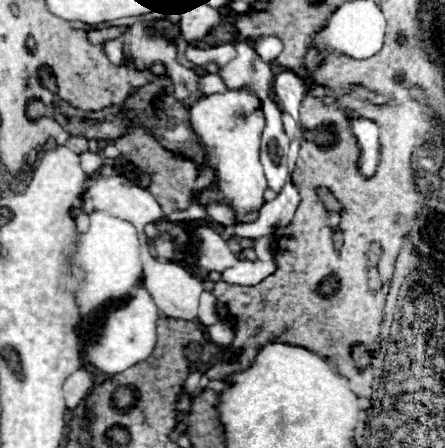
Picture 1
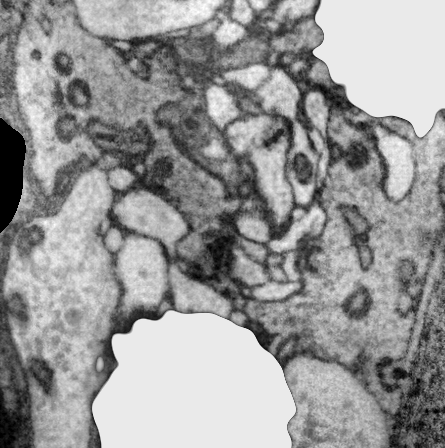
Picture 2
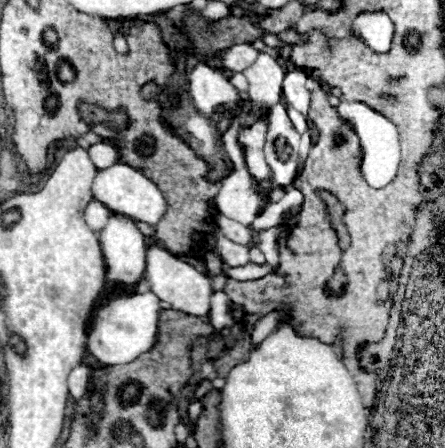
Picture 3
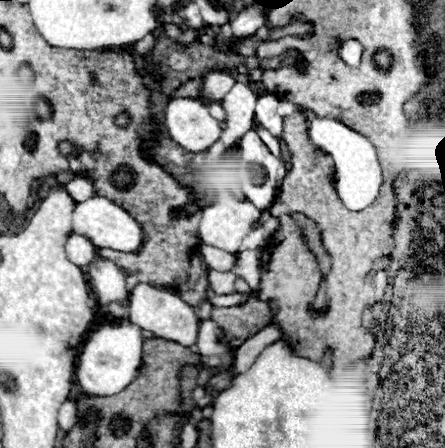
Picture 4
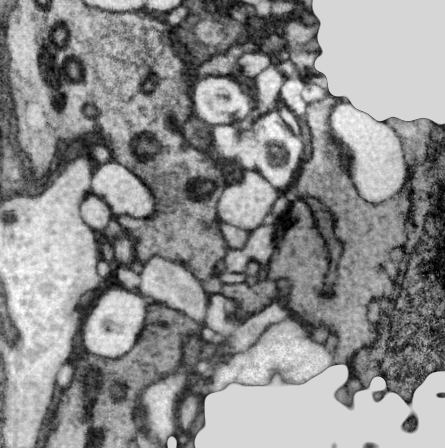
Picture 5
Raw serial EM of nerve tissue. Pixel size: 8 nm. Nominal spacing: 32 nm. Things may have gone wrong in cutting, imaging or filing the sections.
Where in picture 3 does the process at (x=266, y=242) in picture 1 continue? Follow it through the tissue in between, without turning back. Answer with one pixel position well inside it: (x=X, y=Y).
(x=268, y=240)

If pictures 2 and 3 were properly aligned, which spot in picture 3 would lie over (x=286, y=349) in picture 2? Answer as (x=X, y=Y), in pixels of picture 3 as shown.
(x=265, y=330)

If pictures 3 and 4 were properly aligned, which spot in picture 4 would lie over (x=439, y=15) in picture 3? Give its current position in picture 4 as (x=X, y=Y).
(x=410, y=32)

